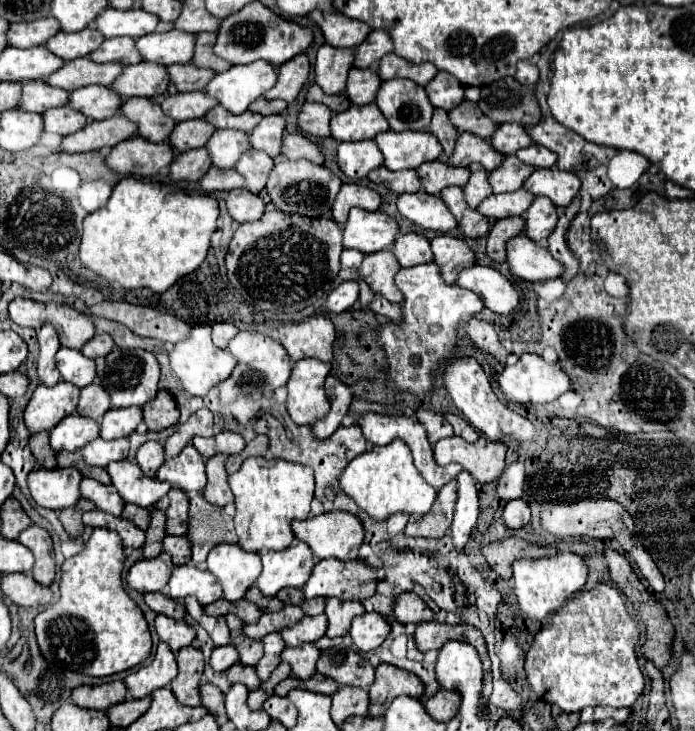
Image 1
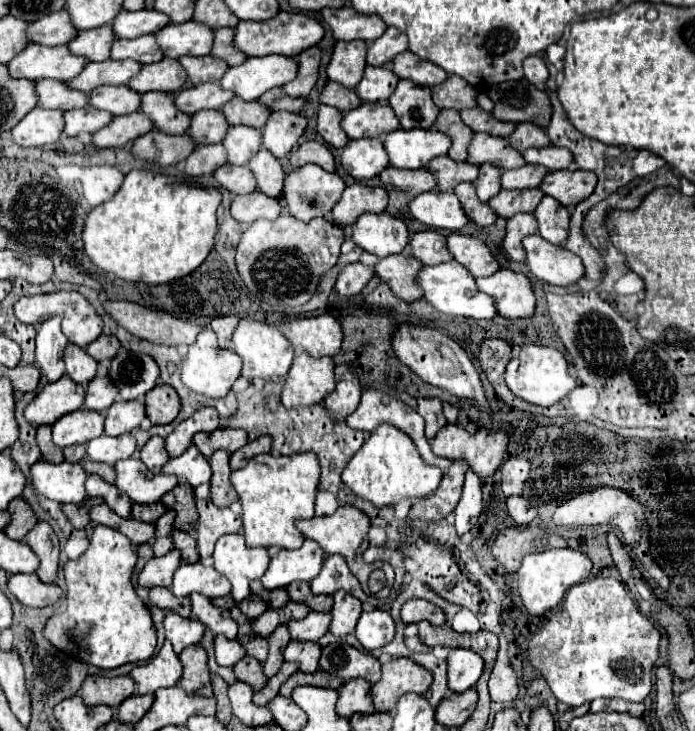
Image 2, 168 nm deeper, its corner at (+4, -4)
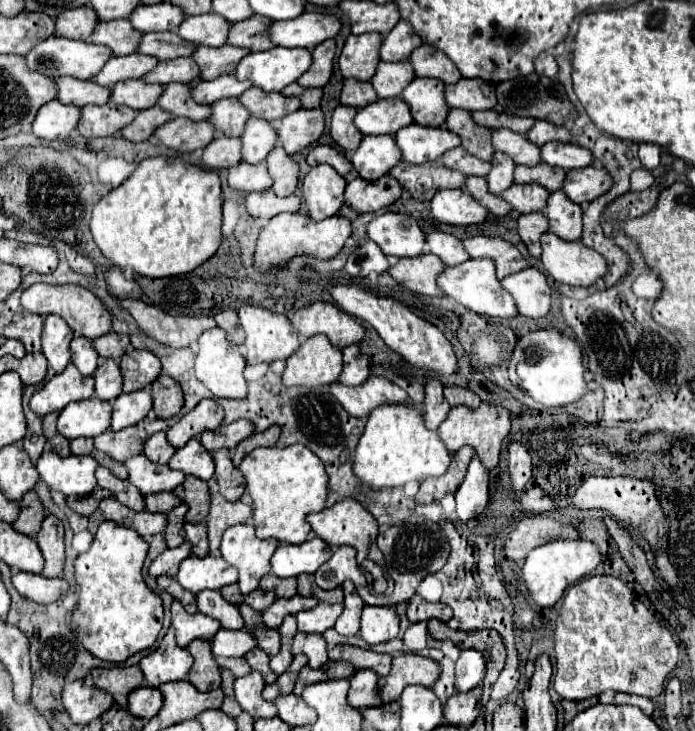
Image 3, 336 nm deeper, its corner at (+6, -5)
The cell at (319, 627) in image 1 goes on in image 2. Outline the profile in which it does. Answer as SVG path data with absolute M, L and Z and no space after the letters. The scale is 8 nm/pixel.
M309 612L305 618L301 620L293 620L289 622L289 632L293 640L299 642L317 642L331 624L331 612Z

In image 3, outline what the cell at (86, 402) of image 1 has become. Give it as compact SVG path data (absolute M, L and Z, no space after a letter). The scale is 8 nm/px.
M101 359L97 371L93 373L95 379L95 397L101 401L113 401L121 395L121 375L119 363L113 359Z

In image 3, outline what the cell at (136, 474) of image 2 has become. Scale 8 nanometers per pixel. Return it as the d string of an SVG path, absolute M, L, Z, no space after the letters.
M145 455L127 459L125 467L129 471L129 483L135 485L141 495L173 491L185 481L185 475L181 471L173 471L167 465L151 463Z

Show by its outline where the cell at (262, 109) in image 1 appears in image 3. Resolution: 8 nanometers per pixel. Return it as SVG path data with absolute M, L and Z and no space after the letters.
M305 89L301 95L301 107L303 109L315 109L321 103L321 89Z

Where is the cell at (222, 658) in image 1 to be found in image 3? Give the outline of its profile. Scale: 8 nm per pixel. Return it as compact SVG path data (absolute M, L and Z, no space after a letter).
M219 629L213 637L213 655L221 657L245 657L247 651L255 647L255 639L247 635L245 629L239 631L223 631Z

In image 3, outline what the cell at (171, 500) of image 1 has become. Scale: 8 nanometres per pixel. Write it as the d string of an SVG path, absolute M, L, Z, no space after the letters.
M187 477L175 491L175 497L179 497L183 503L189 505L189 511L185 515L187 523L201 523L207 517L207 483L199 481L195 477Z

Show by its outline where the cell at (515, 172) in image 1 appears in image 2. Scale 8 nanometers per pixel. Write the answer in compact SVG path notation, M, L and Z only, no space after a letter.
M525 164L523 168L517 168L517 170L505 170L503 176L501 176L501 184L507 190L537 188L543 182L545 174L547 174L547 170L543 166Z

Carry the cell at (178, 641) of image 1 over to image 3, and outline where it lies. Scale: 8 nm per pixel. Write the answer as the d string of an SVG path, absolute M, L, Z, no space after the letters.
M173 601L171 605L171 625L175 627L179 647L187 647L193 639L209 639L219 631L219 623L215 623L215 619L203 613L189 615L179 601Z

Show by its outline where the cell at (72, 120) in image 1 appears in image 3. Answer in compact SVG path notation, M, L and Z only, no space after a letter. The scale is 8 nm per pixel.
M111 103L105 105L87 105L81 109L81 117L77 123L77 131L83 137L109 137L117 135L117 131L129 125L135 119L135 111L129 107L115 107Z

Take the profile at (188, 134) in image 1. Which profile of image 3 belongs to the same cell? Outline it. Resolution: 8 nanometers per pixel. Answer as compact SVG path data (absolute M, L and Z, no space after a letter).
M223 99L211 105L209 123L215 125L217 135L239 137L243 131L243 123L249 119L247 111L235 103L235 99Z

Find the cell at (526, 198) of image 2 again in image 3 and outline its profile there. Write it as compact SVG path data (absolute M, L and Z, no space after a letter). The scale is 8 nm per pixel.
M511 185L507 191L501 193L501 197L519 213L533 213L541 211L547 203L549 191L539 185Z

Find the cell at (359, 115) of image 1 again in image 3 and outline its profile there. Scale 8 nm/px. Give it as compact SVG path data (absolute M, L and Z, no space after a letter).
M401 97L377 99L375 103L357 111L353 119L363 135L395 135L401 127L413 123L411 113Z

